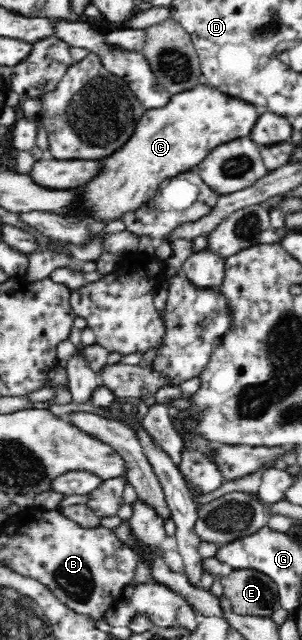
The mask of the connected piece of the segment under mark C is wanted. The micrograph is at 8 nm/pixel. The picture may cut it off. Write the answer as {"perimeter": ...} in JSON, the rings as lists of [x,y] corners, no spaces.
{"perimeter":[[[199,84],[172,95],[166,106],[146,109],[130,138],[112,154],[100,158],[100,174],[74,188],[78,196],[70,204],[66,218],[70,221],[112,222],[124,213],[138,210],[158,190],[164,178],[194,169],[208,153],[232,139],[246,137],[256,124],[257,109],[231,98],[211,85]]]}

